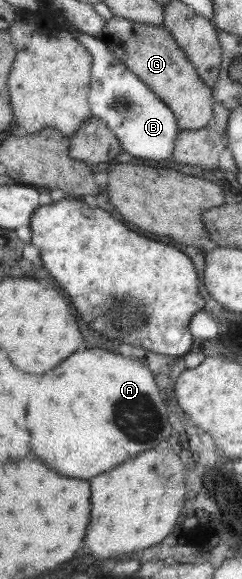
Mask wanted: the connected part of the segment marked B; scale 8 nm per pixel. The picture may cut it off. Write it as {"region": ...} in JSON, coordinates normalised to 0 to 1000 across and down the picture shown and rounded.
{"region":[[[306,50],[302,66],[343,79],[380,98],[368,135],[372,154],[360,178],[376,197],[409,204],[442,223],[483,238],[500,261],[591,275],[690,275],[715,263],[723,238],[740,228],[715,193],[616,157],[550,126],[455,88],[405,64],[372,62]]]}

